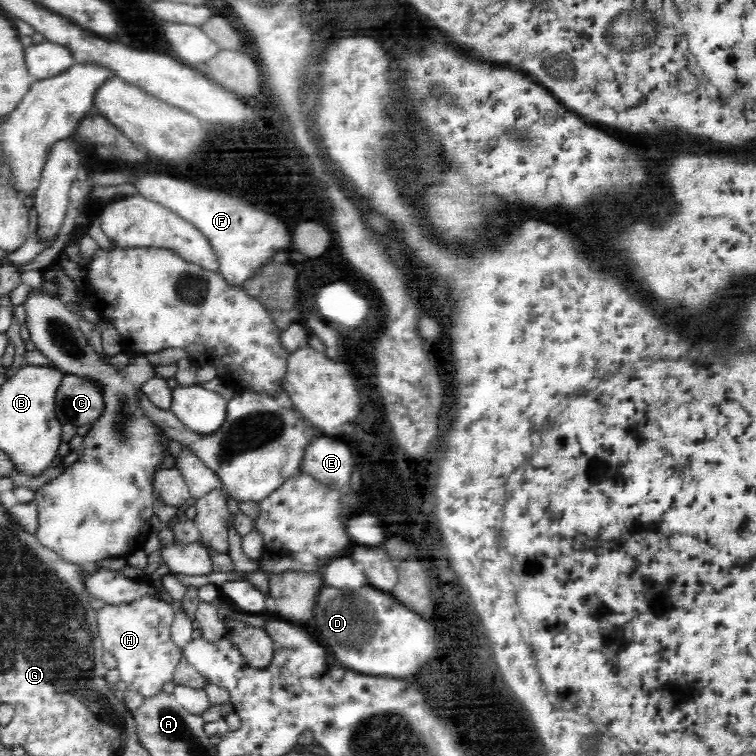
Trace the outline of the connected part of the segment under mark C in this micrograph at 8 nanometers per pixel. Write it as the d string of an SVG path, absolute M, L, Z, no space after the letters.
M64 374L55 396L60 425L82 427L94 423L105 411L102 384L92 377Z

